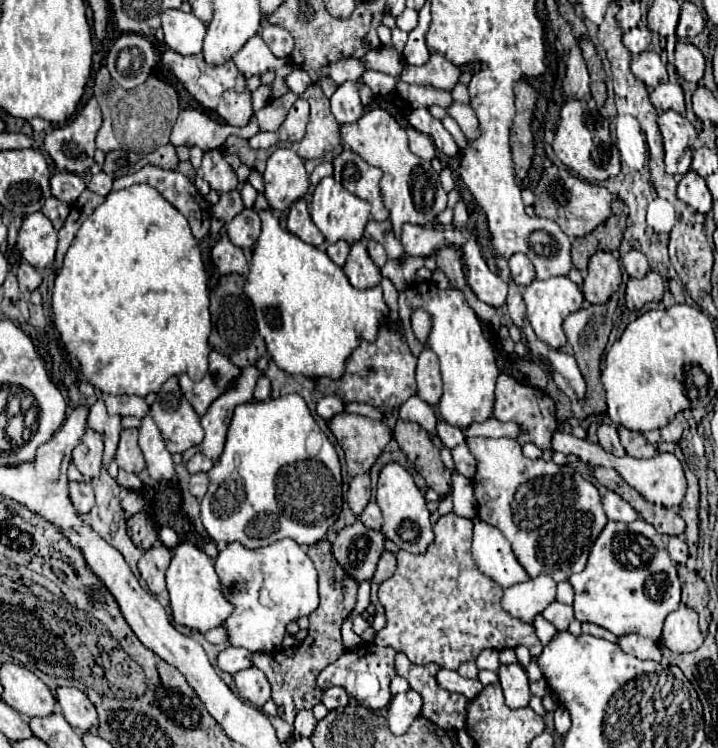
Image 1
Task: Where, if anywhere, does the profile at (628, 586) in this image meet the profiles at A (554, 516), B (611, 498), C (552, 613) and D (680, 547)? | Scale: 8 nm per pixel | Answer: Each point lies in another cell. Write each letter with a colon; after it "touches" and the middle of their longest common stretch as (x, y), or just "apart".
A: touches (589, 551)
B: touches (623, 521)
C: touches (573, 611)
D: touches (668, 553)

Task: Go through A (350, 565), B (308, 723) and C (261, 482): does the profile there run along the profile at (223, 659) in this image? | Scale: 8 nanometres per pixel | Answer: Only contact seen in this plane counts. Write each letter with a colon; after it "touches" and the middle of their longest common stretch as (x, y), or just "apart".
A: apart
B: apart
C: apart

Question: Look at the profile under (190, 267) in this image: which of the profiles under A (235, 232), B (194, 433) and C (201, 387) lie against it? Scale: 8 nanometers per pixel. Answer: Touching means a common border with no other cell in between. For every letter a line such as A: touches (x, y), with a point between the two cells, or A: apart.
A: apart
B: touches (165, 381)
C: touches (203, 375)

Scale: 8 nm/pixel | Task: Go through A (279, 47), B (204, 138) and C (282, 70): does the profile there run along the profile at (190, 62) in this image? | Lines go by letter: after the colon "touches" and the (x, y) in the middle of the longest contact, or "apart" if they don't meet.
A: apart
B: touches (238, 126)
C: touches (238, 69)

